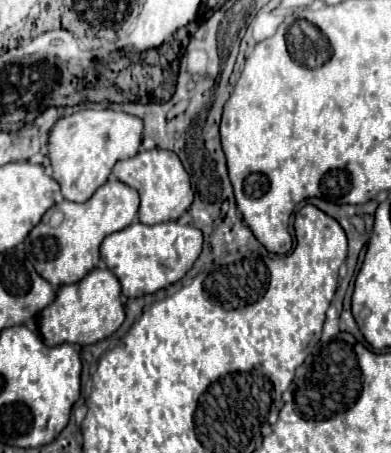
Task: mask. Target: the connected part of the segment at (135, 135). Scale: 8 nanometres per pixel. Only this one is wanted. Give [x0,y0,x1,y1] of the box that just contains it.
[47,109,143,201]

